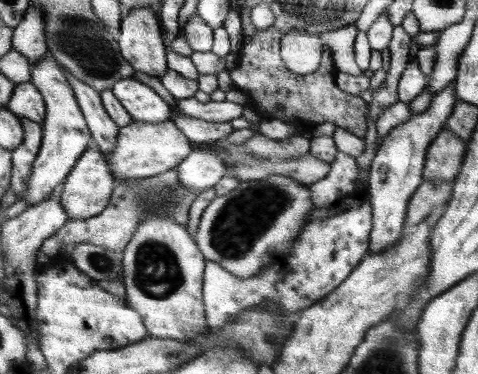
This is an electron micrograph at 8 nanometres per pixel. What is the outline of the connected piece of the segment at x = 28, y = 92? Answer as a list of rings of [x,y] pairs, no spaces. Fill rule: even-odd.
[[[31,81],[16,84],[4,108],[13,111],[17,117],[31,120],[32,124],[43,125],[48,114],[44,96]]]

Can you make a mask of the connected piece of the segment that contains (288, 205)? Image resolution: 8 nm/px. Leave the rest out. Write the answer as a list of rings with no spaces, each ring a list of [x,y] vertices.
[[[273,174],[266,179],[242,181],[232,192],[218,196],[203,210],[194,240],[205,261],[216,262],[238,278],[254,276],[262,267],[272,263],[271,255],[289,253],[290,245],[299,237],[306,221],[306,214],[314,209],[310,188],[290,177]]]

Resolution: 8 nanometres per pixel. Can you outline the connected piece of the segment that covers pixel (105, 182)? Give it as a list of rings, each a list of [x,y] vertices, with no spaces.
[[[87,149],[58,190],[68,220],[96,217],[97,214],[104,212],[109,206],[116,186],[113,175],[110,164],[102,153],[98,150]]]

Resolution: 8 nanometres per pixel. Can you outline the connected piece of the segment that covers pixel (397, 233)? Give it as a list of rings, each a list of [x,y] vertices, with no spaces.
[[[452,81],[431,98],[431,103],[424,112],[412,116],[404,125],[395,126],[388,136],[380,141],[381,144],[377,147],[371,162],[367,182],[373,216],[373,227],[369,236],[370,253],[384,252],[401,239],[408,201],[423,181],[427,148],[436,135],[445,128],[446,120],[452,115],[455,103],[455,81]]]

